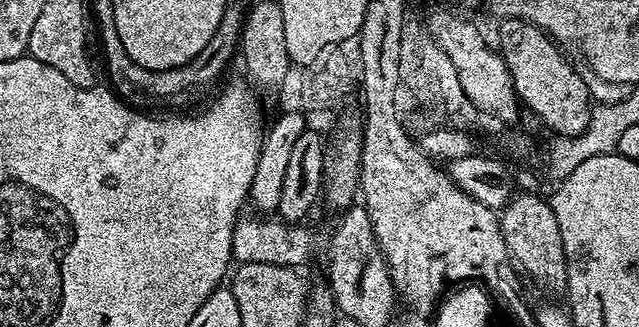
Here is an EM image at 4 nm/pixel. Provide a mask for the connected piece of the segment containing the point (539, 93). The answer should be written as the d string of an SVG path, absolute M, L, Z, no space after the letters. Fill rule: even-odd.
M502 18L498 23L501 24L497 27L496 46L511 73L518 100L524 106L526 103L554 131L554 136L568 137L583 133L591 108L589 87L581 80L580 73L564 59L566 56L562 48L528 19Z

